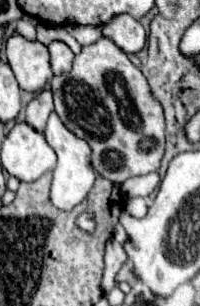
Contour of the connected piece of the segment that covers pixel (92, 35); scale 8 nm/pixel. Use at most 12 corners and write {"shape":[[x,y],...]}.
{"shape":[[65,29],[81,45],[91,45],[101,37],[101,29]]}

